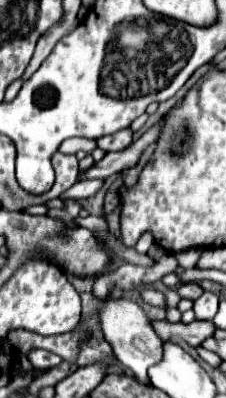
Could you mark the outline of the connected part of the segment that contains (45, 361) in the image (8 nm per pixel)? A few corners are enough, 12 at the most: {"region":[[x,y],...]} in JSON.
{"region":[[36,349],[28,353],[36,369],[52,369],[62,363],[62,357]]}

